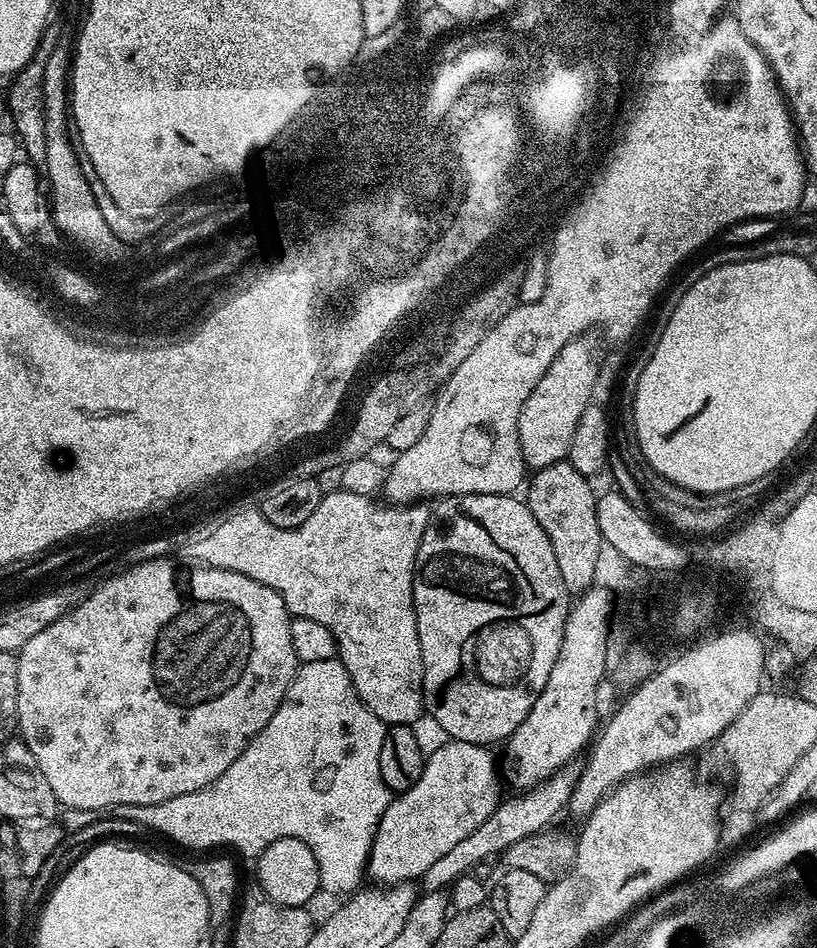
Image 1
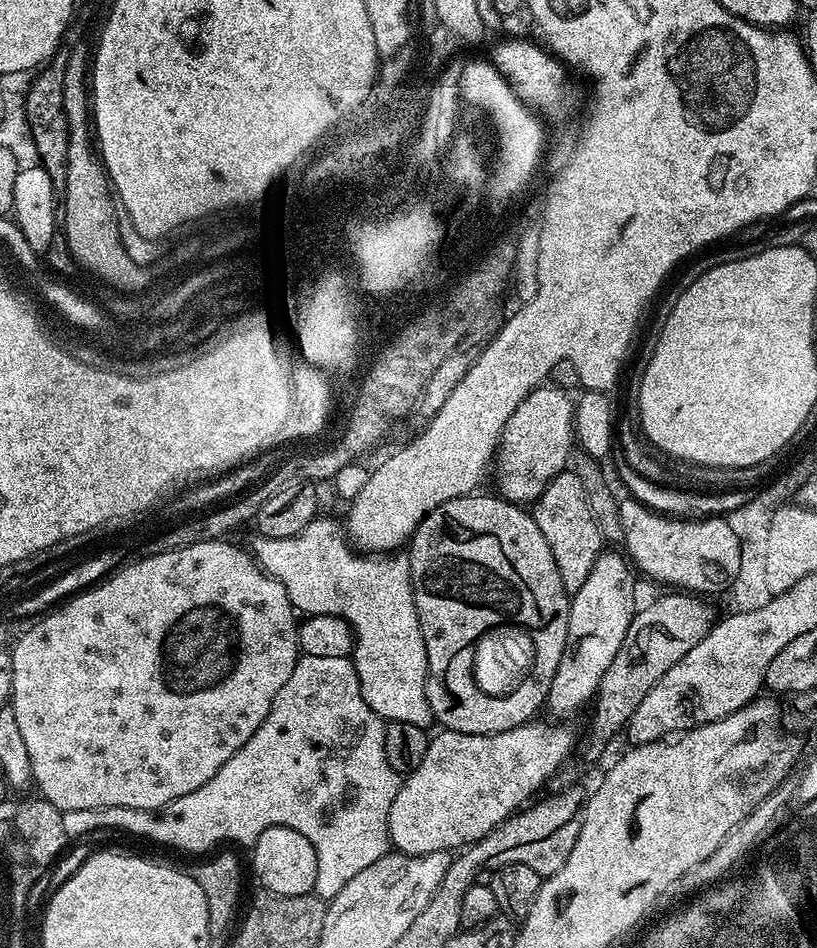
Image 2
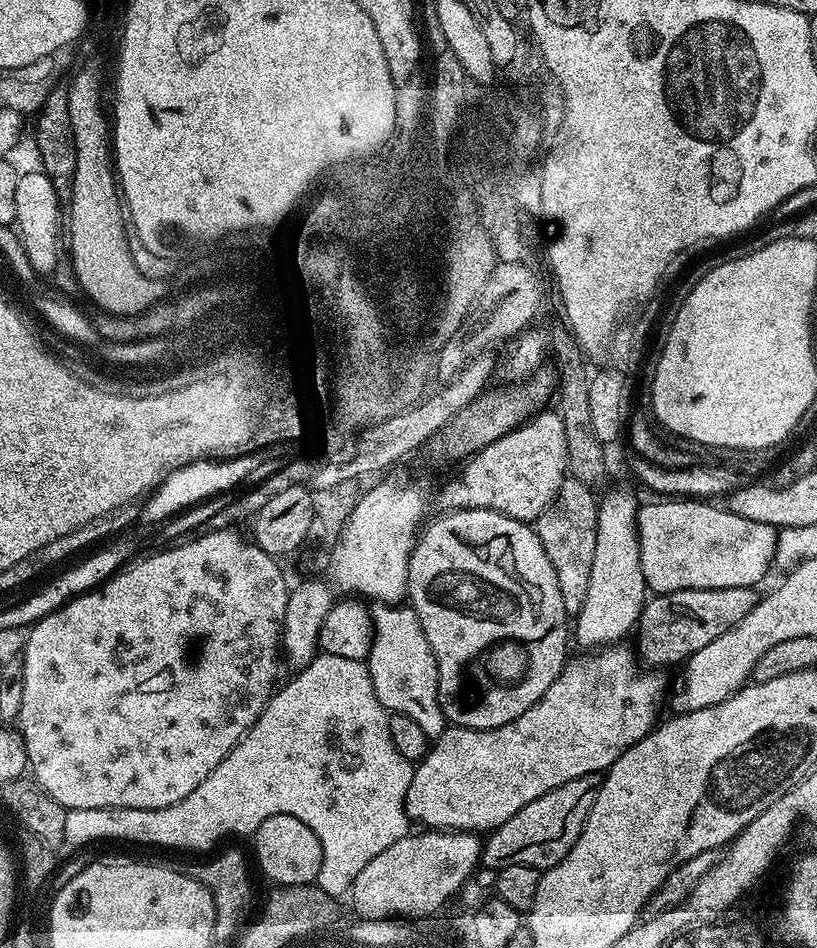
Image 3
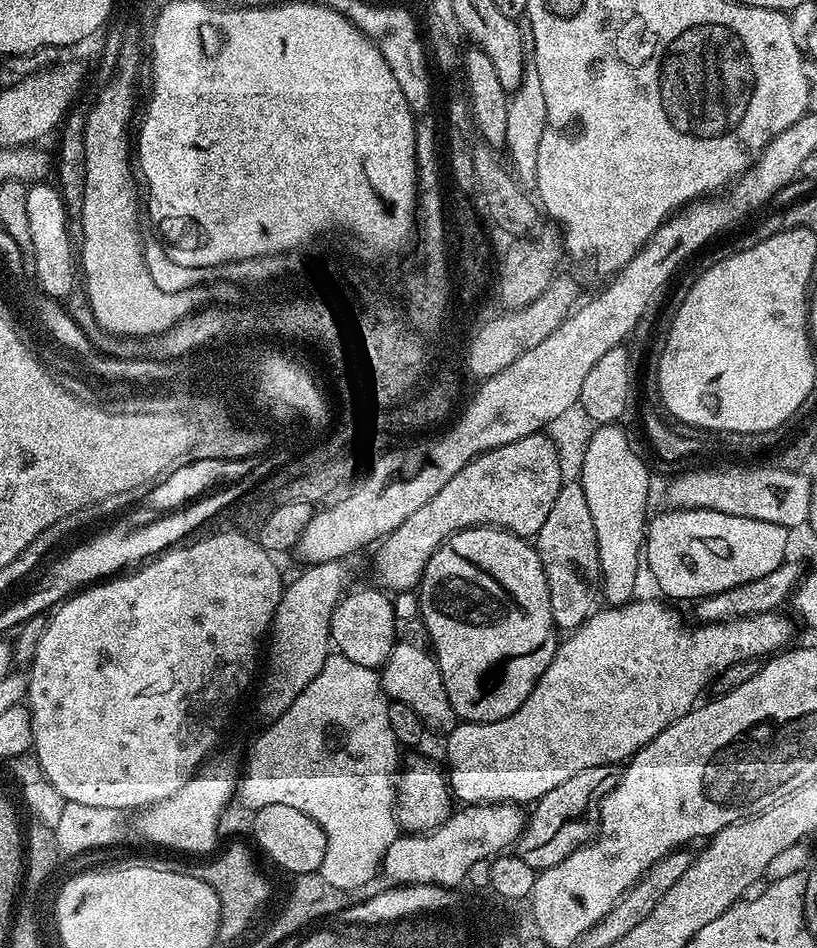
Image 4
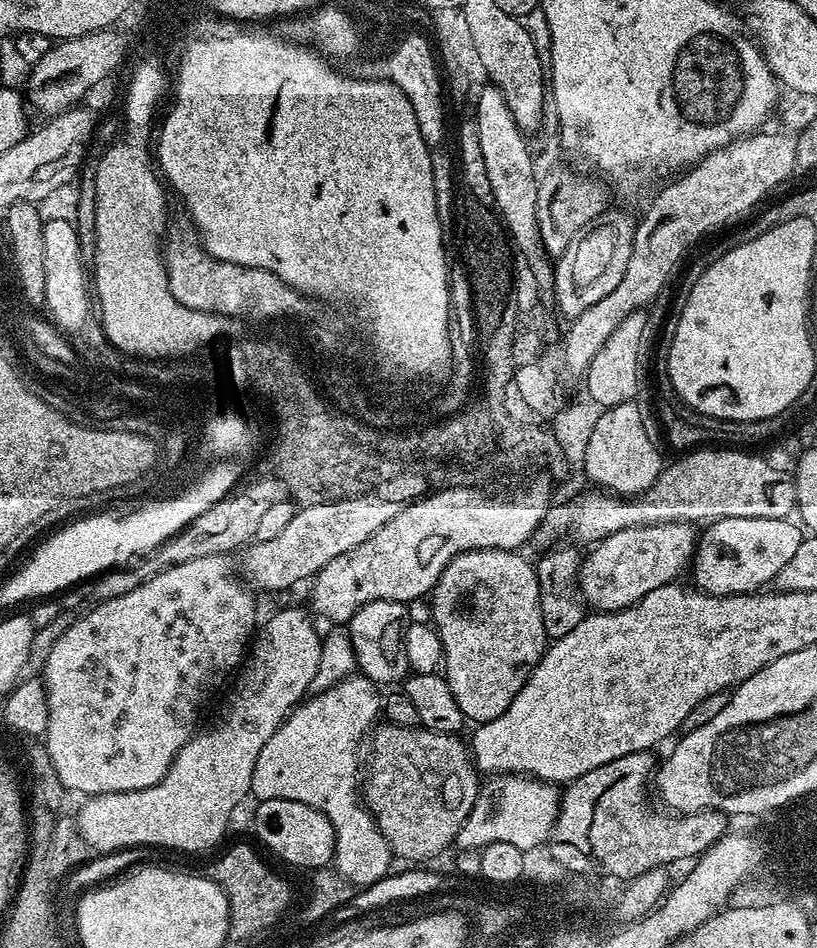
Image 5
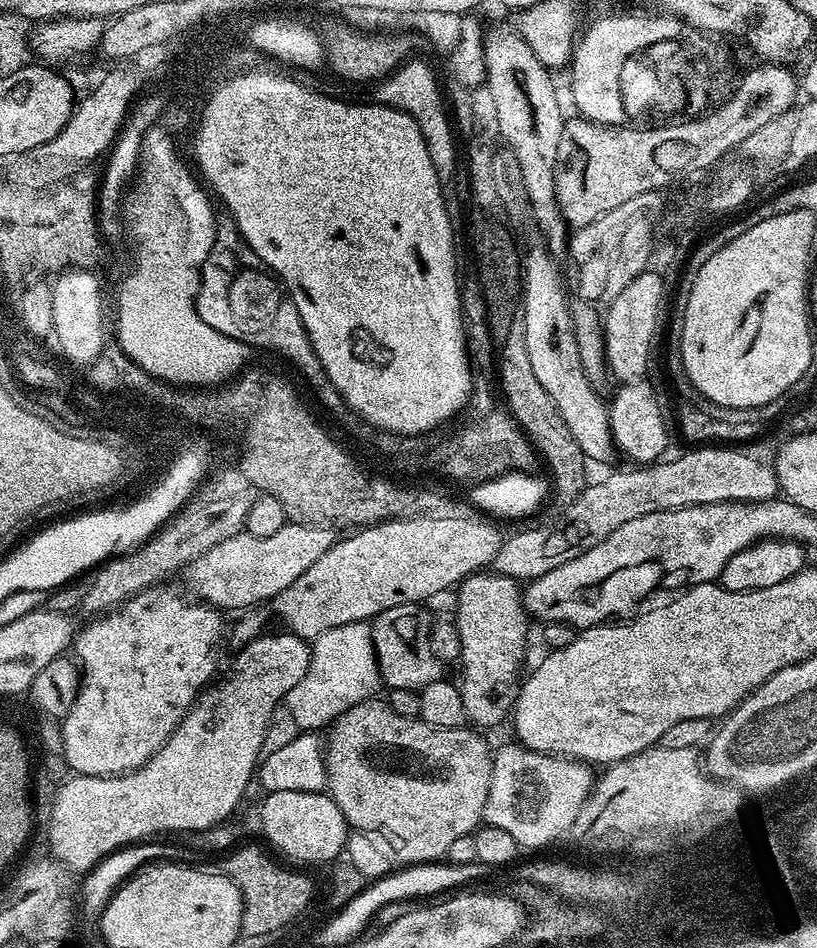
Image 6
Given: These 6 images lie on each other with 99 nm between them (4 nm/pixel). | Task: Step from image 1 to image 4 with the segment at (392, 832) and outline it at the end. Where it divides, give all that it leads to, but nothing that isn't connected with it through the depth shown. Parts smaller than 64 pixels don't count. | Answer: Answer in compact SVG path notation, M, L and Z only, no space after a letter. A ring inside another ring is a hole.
M640 599L601 607L569 635L572 636L569 640L561 639L550 666L546 666L542 678L530 690L530 698L514 714L489 724L460 722L453 732L447 733L448 787L461 805L528 806L590 766L619 765L658 738L678 718L691 712L701 699L700 691L707 689L727 667L744 660L771 657L793 643L792 624L779 611L724 620L720 624L700 622L695 625L697 628L683 628L679 614L667 608L672 606Z

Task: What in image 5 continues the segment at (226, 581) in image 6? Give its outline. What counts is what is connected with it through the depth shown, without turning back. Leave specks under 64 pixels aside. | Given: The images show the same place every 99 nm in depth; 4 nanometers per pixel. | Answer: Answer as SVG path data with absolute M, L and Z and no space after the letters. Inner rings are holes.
M376 495L349 496L346 500L301 507L278 538L252 542L243 549L244 557L238 560L241 571L246 572L245 577L251 585L268 592L292 588L299 580L311 581L324 569L326 562L334 562L338 554L346 554L346 550L354 550L354 546L366 542L374 530L382 530L382 526L400 512L399 503Z

